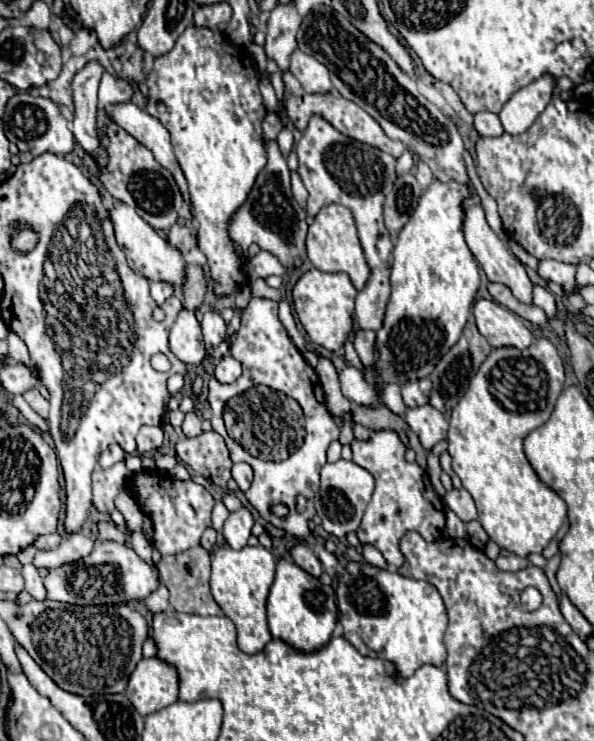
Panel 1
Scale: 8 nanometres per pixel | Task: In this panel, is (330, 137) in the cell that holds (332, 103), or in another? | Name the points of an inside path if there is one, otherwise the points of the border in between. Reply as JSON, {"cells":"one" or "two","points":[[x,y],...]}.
{"cells":"two","points":[[302,131],[308,126],[311,117],[319,114],[328,120],[336,130],[342,132],[342,134],[369,145]]}

